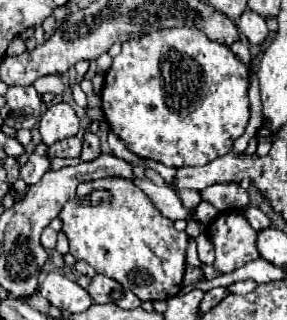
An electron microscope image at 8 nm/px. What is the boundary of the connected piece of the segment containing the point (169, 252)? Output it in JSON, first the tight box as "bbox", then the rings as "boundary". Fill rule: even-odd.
{"bbox":[59,177,189,301],"boundary":[[[103,177],[97,181],[81,183],[77,187],[77,199],[67,201],[63,211],[59,213],[63,219],[63,233],[69,237],[69,253],[75,259],[87,261],[97,273],[107,275],[115,281],[119,281],[123,287],[131,289],[141,301],[165,301],[175,297],[183,287],[183,275],[185,275],[185,253],[189,237],[185,231],[177,231],[173,221],[163,217],[159,209],[149,201],[149,197],[133,185],[131,179],[119,179],[119,177]],[[93,189],[107,189],[111,193],[109,201],[101,201],[97,205],[83,205],[77,199],[87,197],[93,193]]]}

